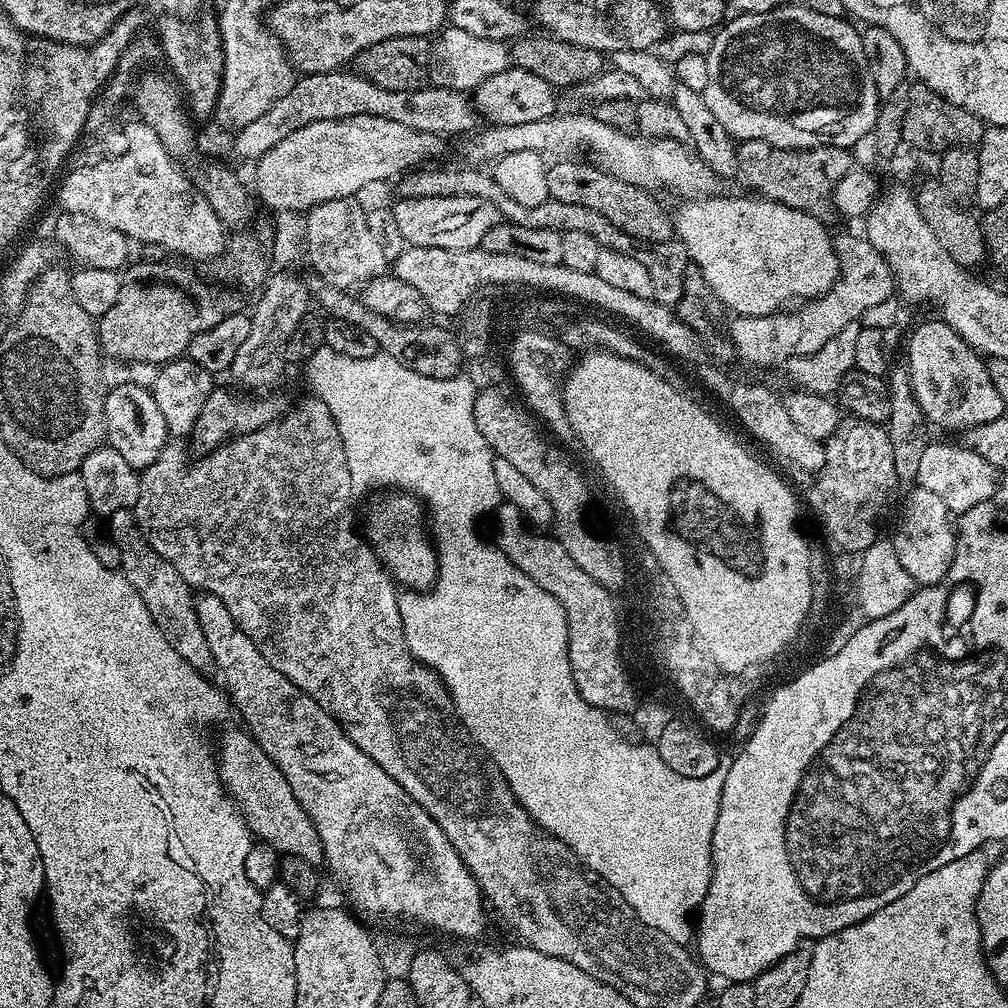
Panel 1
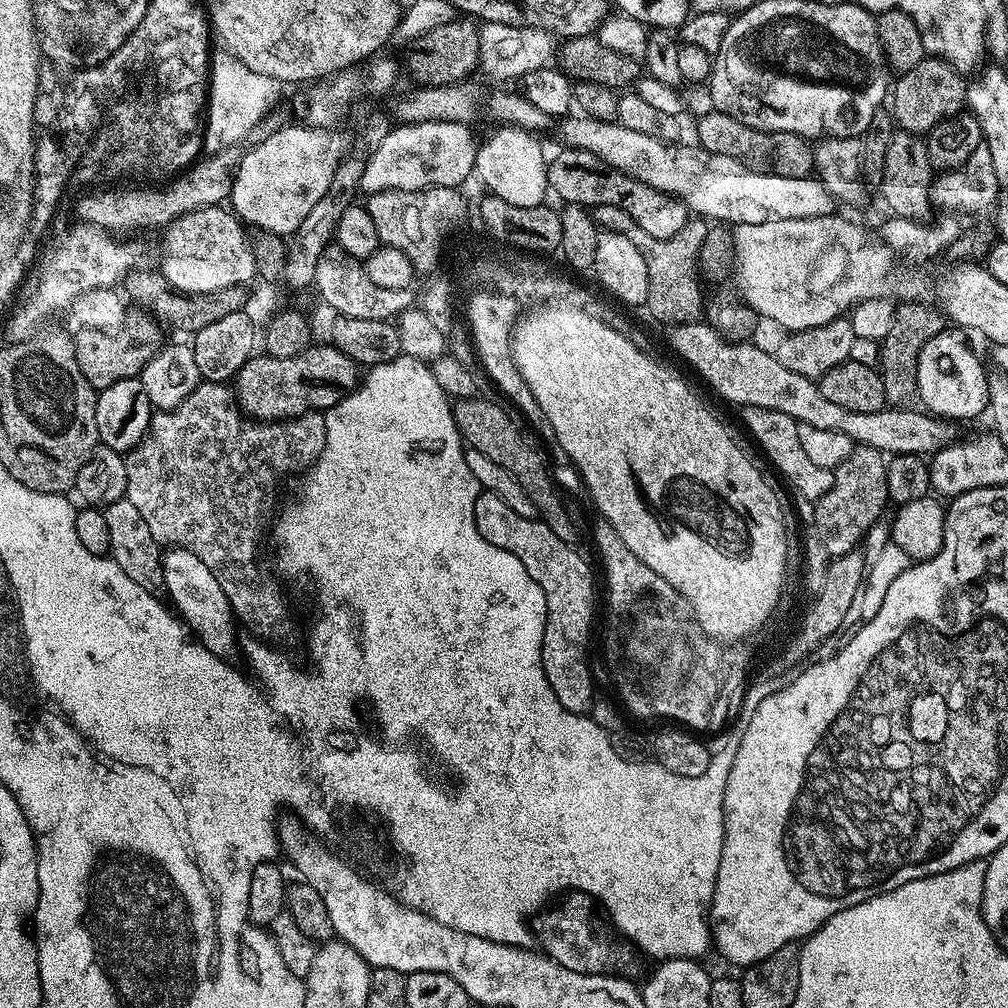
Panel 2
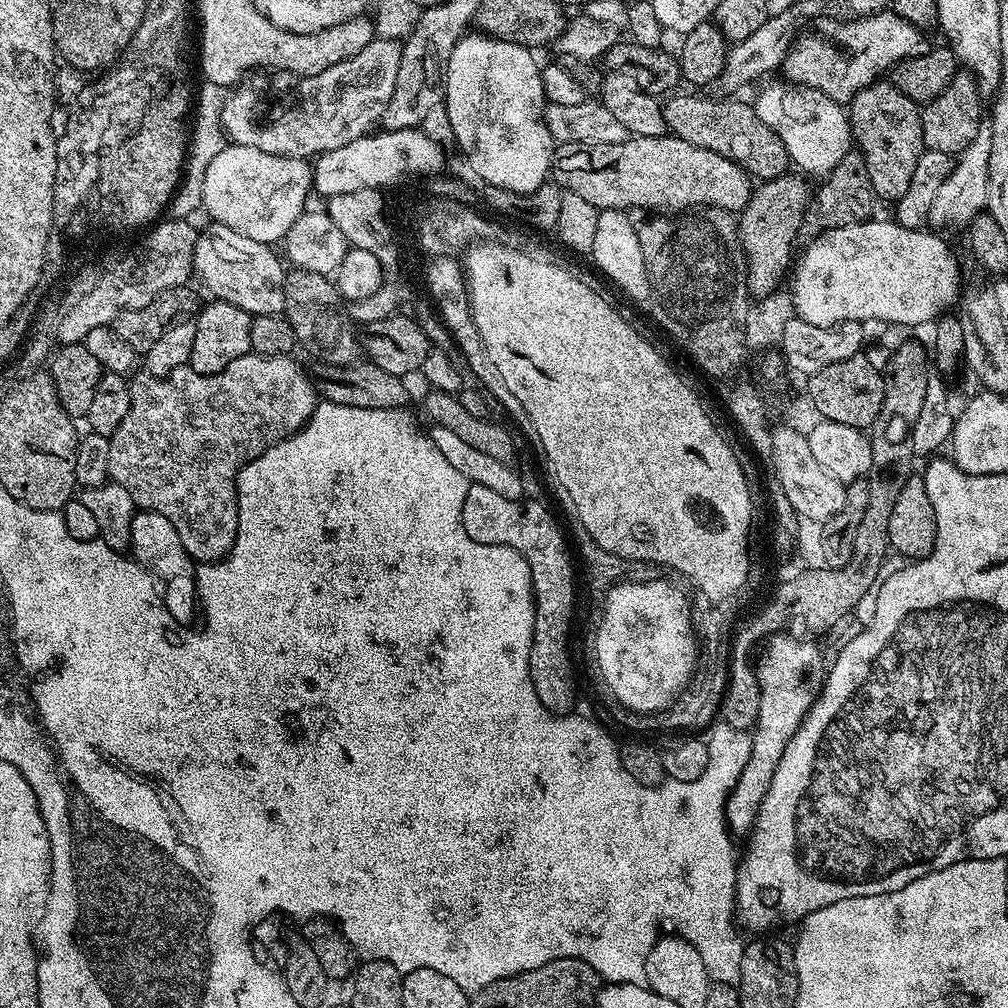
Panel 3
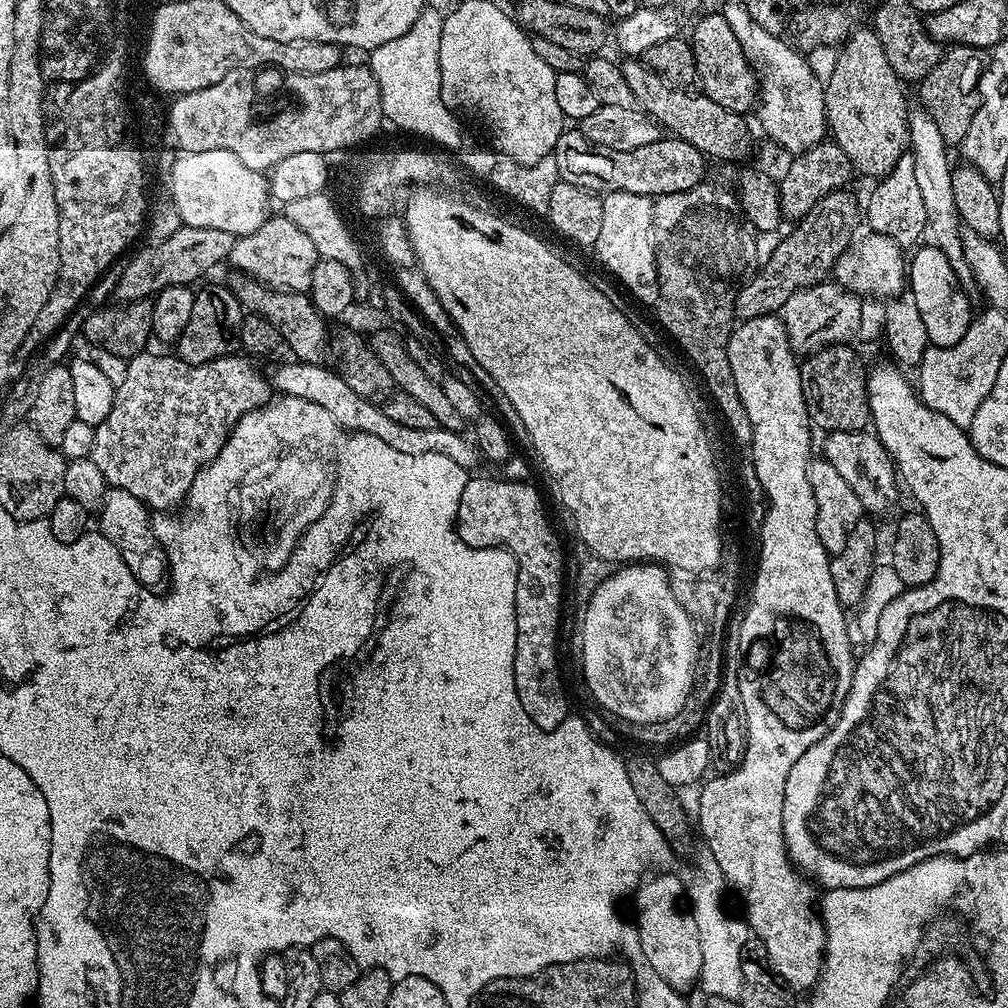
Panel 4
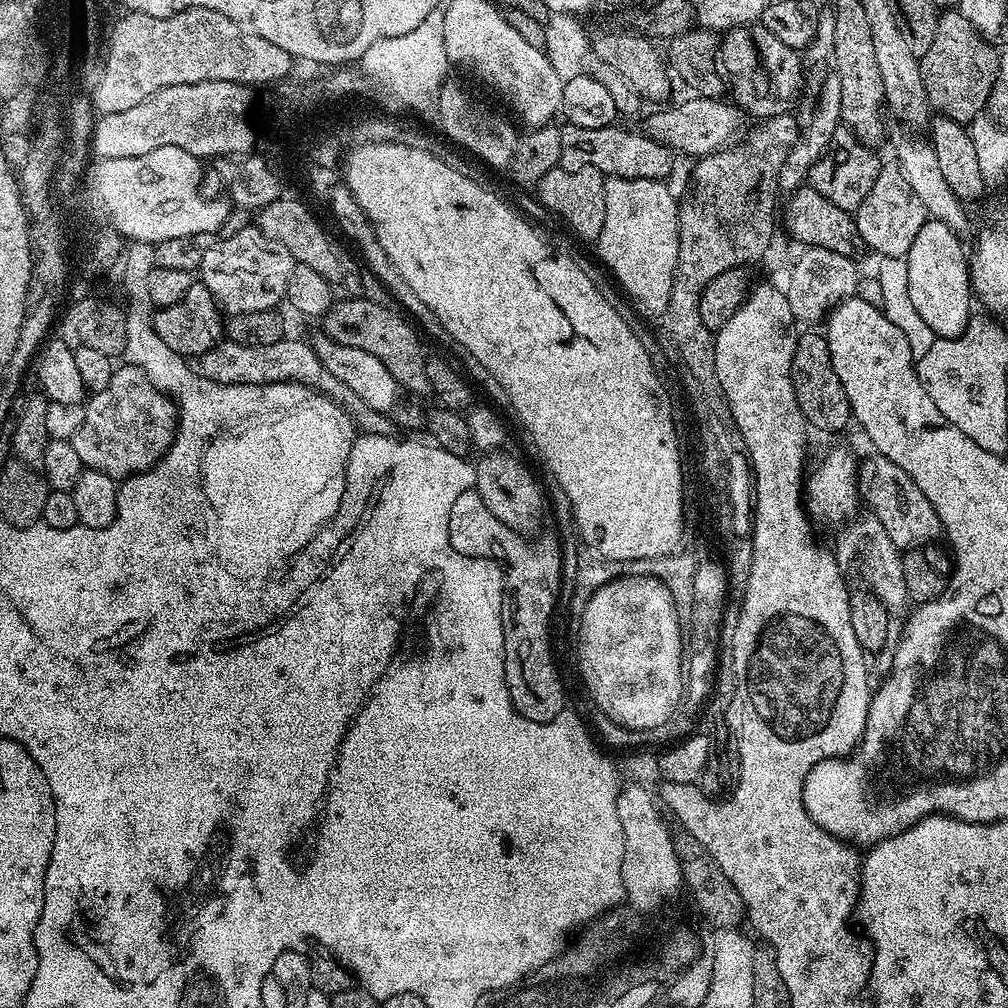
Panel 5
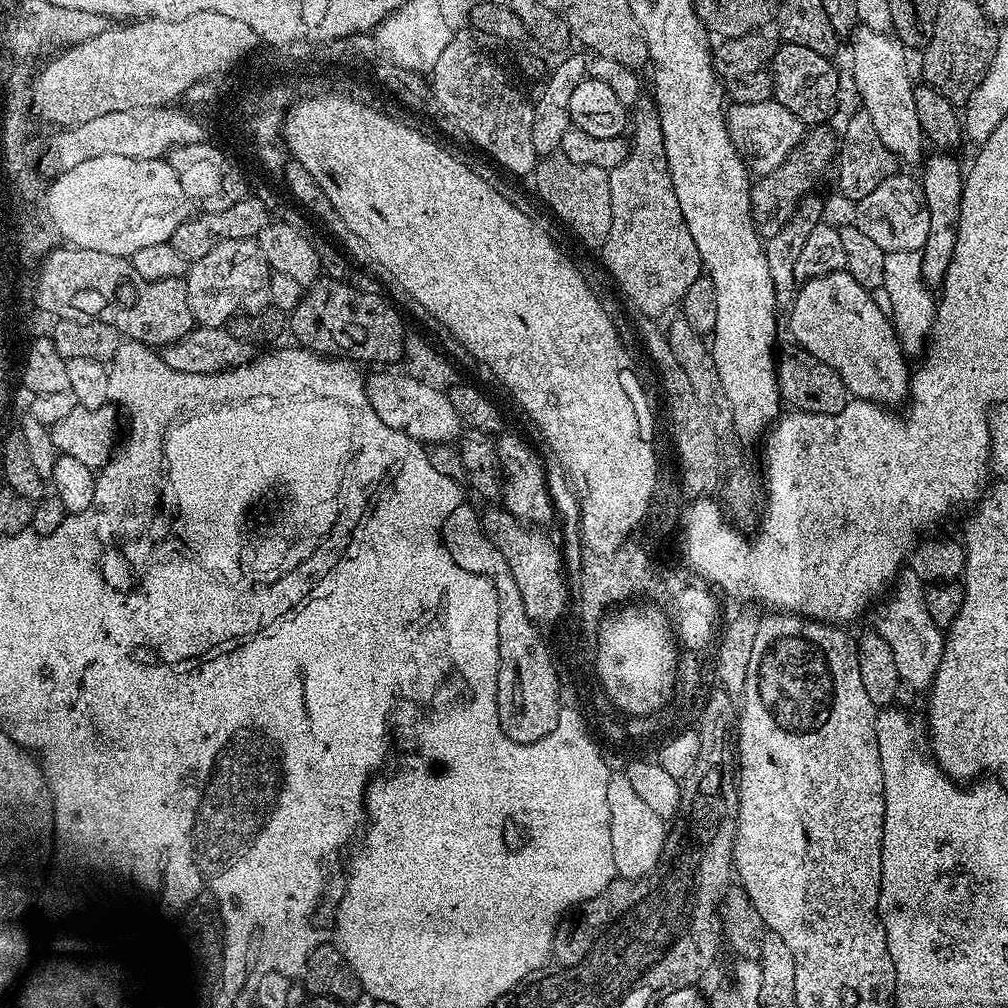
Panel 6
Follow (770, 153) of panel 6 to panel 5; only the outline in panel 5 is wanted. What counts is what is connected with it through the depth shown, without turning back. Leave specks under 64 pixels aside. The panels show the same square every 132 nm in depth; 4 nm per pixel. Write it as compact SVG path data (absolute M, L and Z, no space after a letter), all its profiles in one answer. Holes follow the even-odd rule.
M696 96L677 108L664 108L656 112L648 120L647 135L660 141L669 149L685 152L691 158L709 156L712 152L719 152L727 148L741 135L740 127L746 121L745 113L736 107L735 103L727 102L711 96Z

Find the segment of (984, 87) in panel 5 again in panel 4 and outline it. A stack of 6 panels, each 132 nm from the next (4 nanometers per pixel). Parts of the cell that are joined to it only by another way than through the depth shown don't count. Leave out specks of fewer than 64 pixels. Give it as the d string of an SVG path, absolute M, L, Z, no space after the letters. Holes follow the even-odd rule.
M958 44L949 47L944 57L919 81L919 103L934 118L944 143L949 146L959 145L966 138L966 130L970 130L970 122L974 122L974 114L980 105L980 79L987 68L989 57L985 49Z

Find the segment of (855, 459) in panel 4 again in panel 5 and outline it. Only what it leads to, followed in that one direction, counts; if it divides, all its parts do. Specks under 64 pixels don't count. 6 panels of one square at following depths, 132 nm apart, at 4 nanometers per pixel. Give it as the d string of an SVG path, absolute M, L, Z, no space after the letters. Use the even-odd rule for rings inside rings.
M871 454L865 460L861 459L858 464L858 492L868 503L867 511L882 522L886 534L890 534L890 542L894 542L901 550L913 549L925 546L931 540L941 539L942 529L940 519L930 506L930 498L918 490L918 486L912 480L902 466L894 466L890 458L879 454Z

